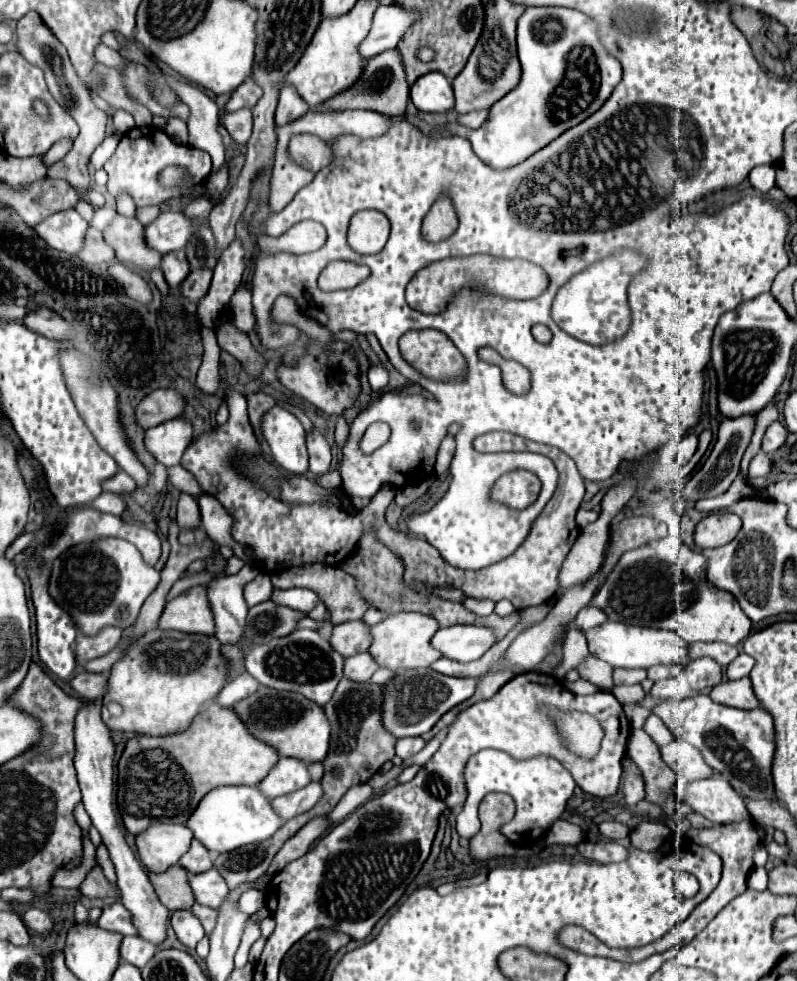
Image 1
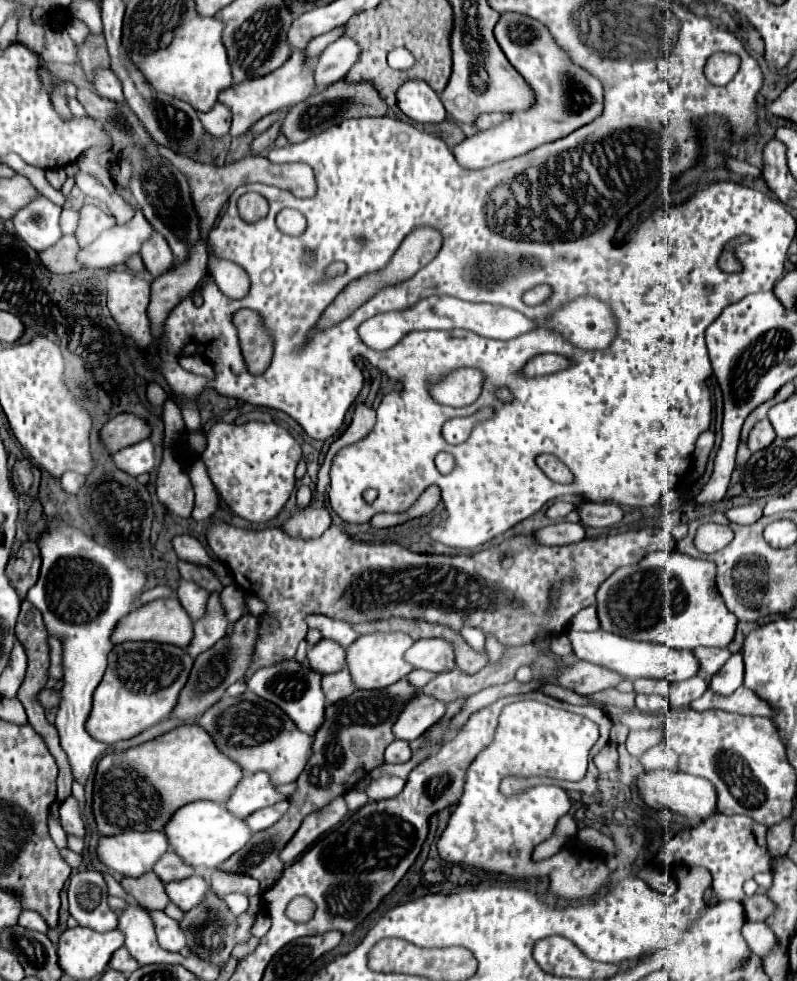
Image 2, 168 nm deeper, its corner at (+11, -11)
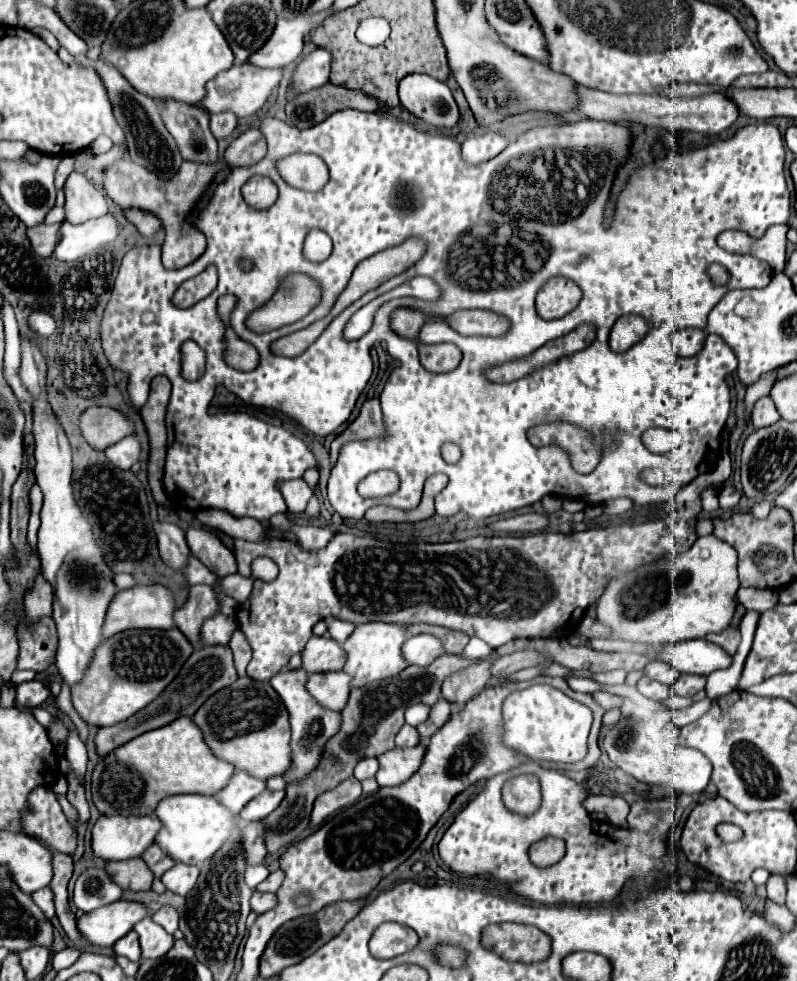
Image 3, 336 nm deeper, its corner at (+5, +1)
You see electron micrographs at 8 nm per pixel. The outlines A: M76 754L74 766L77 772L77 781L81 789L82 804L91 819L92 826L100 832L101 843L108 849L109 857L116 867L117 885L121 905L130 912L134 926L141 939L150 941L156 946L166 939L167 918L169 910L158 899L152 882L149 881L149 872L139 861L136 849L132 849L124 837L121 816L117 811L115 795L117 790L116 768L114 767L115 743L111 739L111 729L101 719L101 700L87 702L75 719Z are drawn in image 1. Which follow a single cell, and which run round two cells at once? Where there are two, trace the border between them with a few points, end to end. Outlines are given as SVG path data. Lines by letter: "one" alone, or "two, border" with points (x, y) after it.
A: one

